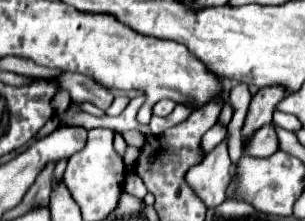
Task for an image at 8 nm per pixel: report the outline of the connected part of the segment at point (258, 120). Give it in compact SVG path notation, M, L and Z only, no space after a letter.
M268 85L264 89L260 89L250 103L248 109L248 117L244 121L242 127L242 137L246 139L248 135L252 135L252 131L256 131L262 125L272 123L272 113L276 109L276 103L280 103L280 99L284 99L284 87L280 85Z

